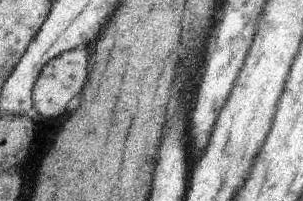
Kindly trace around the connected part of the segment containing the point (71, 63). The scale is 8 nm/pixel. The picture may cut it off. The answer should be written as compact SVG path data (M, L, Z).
M75 49L63 53L53 60L42 70L41 76L33 89L34 110L44 117L62 117L66 113L68 103L84 91L84 85L88 81L88 51L84 49Z

